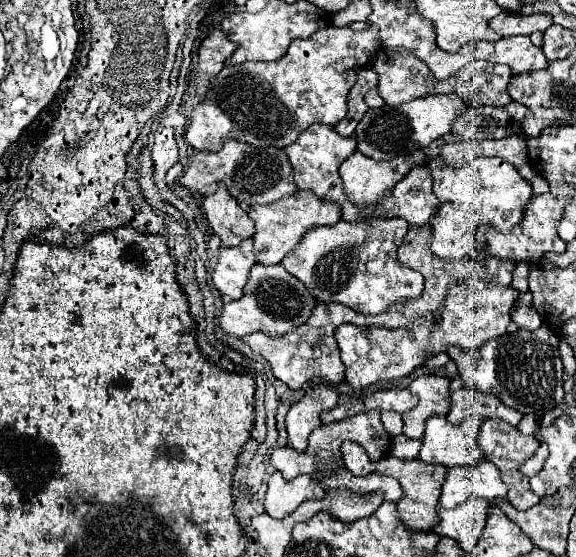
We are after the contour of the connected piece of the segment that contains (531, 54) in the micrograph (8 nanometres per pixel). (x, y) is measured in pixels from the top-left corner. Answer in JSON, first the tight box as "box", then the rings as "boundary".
{"box":[478,36,548,74],"boundary":[[[508,36],[498,42],[482,42],[478,46],[478,56],[484,60],[508,64],[514,74],[544,70],[548,60],[542,48],[534,46],[528,36]]]}

